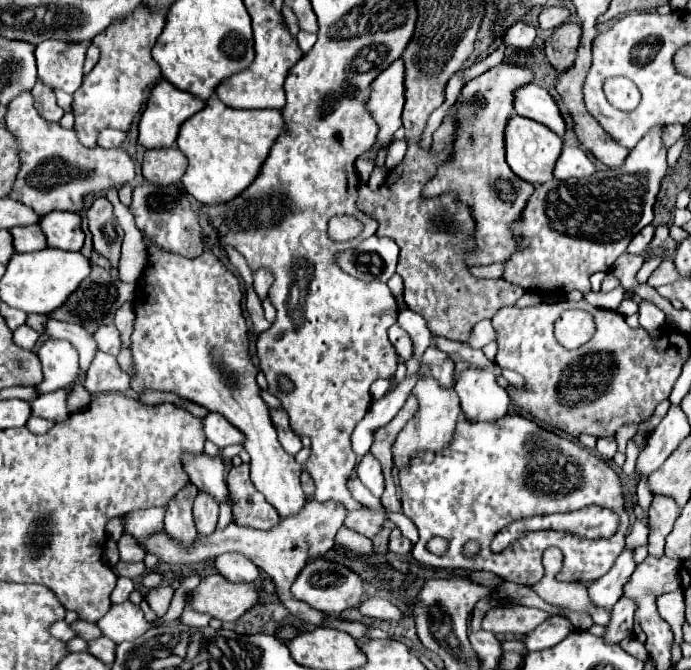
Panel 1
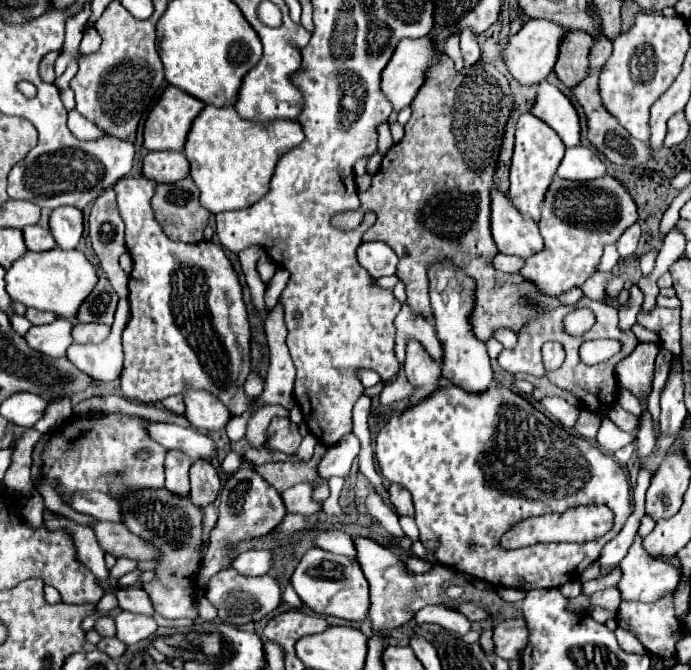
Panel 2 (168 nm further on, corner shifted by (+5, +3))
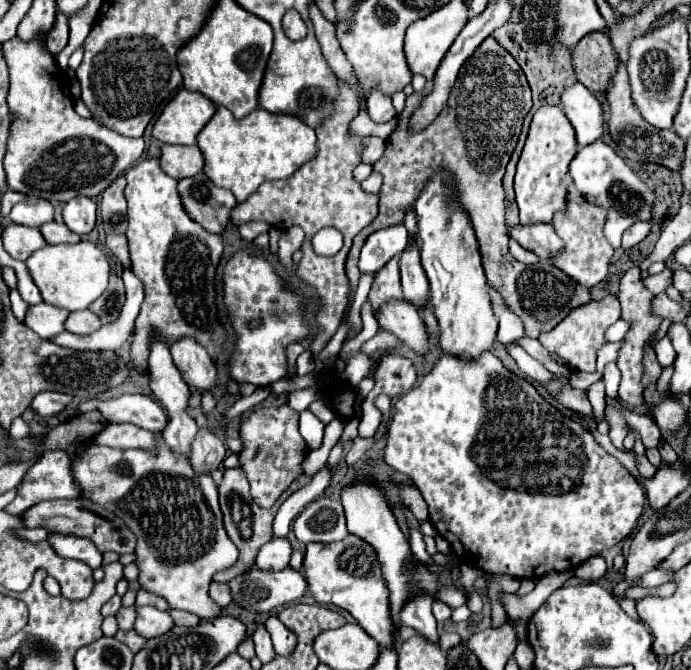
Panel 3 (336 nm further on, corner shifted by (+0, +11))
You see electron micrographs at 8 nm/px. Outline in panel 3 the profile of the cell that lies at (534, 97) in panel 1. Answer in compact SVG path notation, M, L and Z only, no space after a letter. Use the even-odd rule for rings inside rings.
M580 82L562 92L560 106L576 130L578 146L586 146L602 136L604 120L602 120L600 102Z

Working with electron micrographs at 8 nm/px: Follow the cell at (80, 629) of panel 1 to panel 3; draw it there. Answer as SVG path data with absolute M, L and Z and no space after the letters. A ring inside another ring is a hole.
M134 606L132 608L120 608L118 610L118 614L116 614L116 620L118 620L118 628L120 630L132 630L132 626L134 626L134 616L136 612L134 612Z

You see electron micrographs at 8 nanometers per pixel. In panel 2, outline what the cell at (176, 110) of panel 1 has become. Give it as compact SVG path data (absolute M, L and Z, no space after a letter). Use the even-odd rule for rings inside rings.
M167 86L163 96L155 104L155 108L151 110L149 118L145 120L145 128L143 128L145 148L147 150L167 150L167 148L171 148L175 152L183 152L183 146L187 142L187 134L191 130L191 124L203 108L205 108L205 104L201 100L185 94L183 90L179 90L175 86Z

